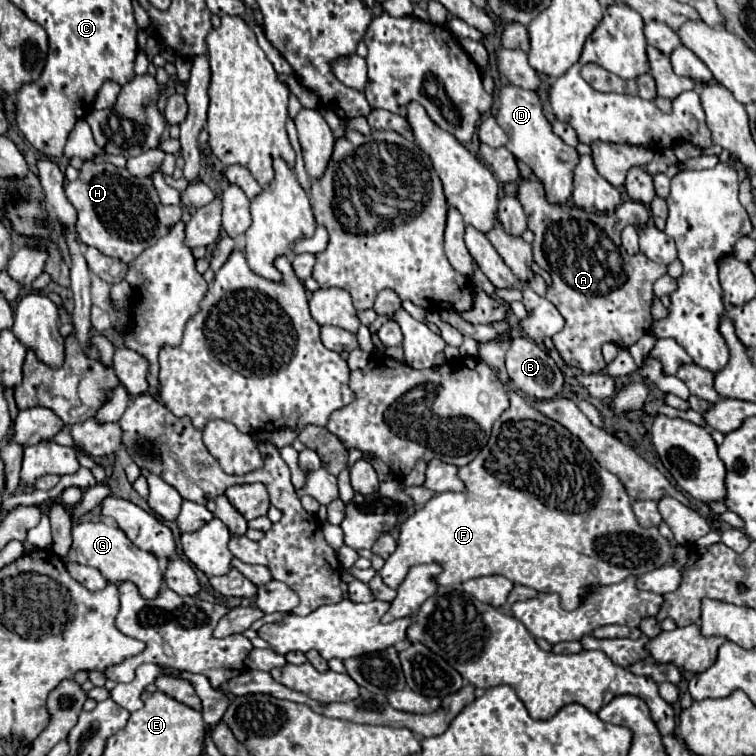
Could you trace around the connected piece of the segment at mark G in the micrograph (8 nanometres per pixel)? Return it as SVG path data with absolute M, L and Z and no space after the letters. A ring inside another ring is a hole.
M102 521L98 523L78 523L72 527L72 549L68 553L66 561L74 561L74 563L82 563L82 565L90 565L100 569L100 573L110 581L110 583L124 583L124 581L132 581L144 599L154 599L160 593L162 587L162 569L158 563L158 557L138 549L124 531L120 531L114 525L106 525Z

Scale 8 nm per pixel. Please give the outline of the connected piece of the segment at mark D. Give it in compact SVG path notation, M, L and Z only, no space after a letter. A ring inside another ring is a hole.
M506 85L500 89L500 111L496 121L508 135L506 149L532 169L532 173L544 185L548 201L552 201L552 205L564 205L572 197L572 169L578 163L578 153L574 147L568 147L558 135L552 133L550 123L542 115L538 93Z

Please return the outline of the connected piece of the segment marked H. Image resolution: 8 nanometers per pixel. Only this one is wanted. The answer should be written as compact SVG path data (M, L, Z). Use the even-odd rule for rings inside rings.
M84 161L80 177L66 183L64 191L78 211L76 231L80 241L124 263L134 261L144 249L152 247L182 217L182 207L160 203L152 179L138 179L128 169L118 169L112 163Z

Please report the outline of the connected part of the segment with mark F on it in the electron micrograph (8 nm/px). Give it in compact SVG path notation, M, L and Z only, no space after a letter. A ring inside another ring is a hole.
M508 389L508 397L510 397L510 407L500 415L500 419L494 423L492 427L492 435L490 441L484 445L484 449L476 455L476 459L464 467L458 469L458 477L466 483L466 493L438 493L436 497L432 497L422 509L418 509L410 519L406 519L400 527L398 527L398 547L396 551L386 559L386 565L382 567L380 575L384 579L384 583L392 589L396 589L410 567L414 565L422 565L422 563L440 563L444 567L444 571L436 577L436 581L440 585L456 585L456 583L464 583L468 579L474 577L482 577L482 575L504 575L508 577L512 583L518 585L526 585L532 587L536 591L542 593L558 593L562 597L562 607L566 611L578 609L584 603L584 597L588 597L588 593L598 587L598 585L612 585L612 583L620 583L624 581L628 575L640 577L652 569L660 569L660 565L674 565L674 543L668 541L666 537L660 535L658 527L642 527L636 521L636 515L632 511L632 499L628 497L624 485L620 485L620 479L614 473L608 473L608 469L604 469L594 457L592 453L588 453L588 447L574 437L568 429L564 429L560 423L544 417L542 413L534 411L516 391Z

